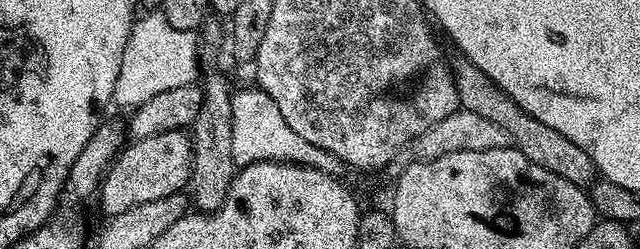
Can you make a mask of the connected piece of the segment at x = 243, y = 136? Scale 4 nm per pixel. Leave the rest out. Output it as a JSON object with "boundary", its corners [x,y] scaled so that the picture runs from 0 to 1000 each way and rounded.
{"boundary":[[[402,349],[369,357],[363,382],[363,514],[364,514],[364,643],[369,671],[395,663],[405,647],[434,643],[444,655],[477,659],[497,675],[505,695],[531,711],[539,663],[525,622],[502,602],[453,518],[450,490],[439,462],[427,394]]]}

